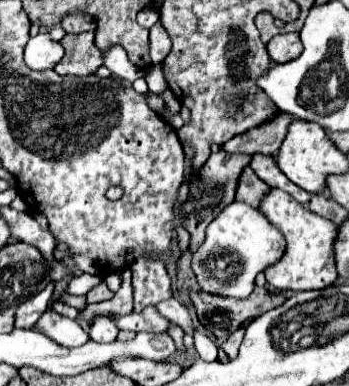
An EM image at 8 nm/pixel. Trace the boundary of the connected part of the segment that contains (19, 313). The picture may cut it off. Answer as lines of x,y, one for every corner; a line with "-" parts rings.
50,282
36,298
26,300
16,310
16,326
20,326
20,328
32,328
36,324
36,320
40,318
40,314
46,310
52,292
54,292
54,282

